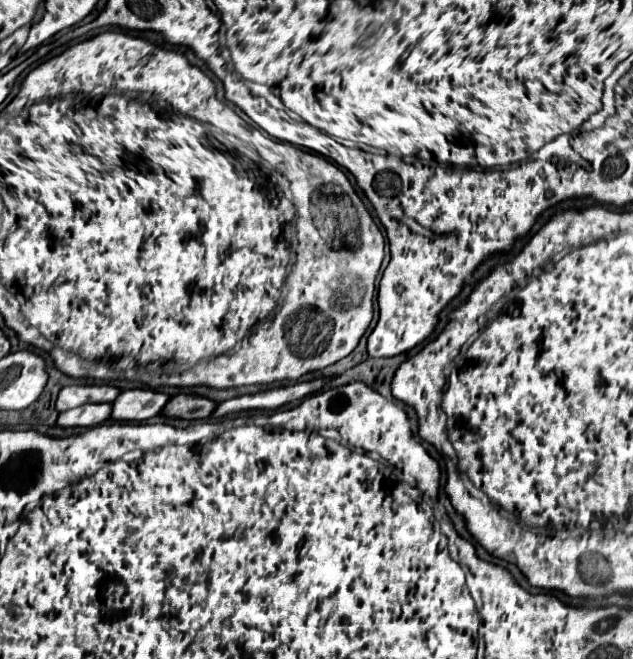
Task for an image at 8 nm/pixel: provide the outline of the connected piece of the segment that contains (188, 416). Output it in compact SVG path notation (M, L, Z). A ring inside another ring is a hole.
M178 394L168 400L168 404L162 408L162 414L168 418L180 418L180 420L204 420L214 412L214 408L216 408L216 402L212 400Z

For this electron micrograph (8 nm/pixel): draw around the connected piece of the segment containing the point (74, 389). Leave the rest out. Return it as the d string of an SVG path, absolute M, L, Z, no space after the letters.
M94 384L94 386L66 386L60 390L58 400L56 400L56 410L58 412L66 412L70 408L76 406L84 406L84 404L102 404L102 402L114 402L116 396L120 394L118 388L108 386L108 384Z

